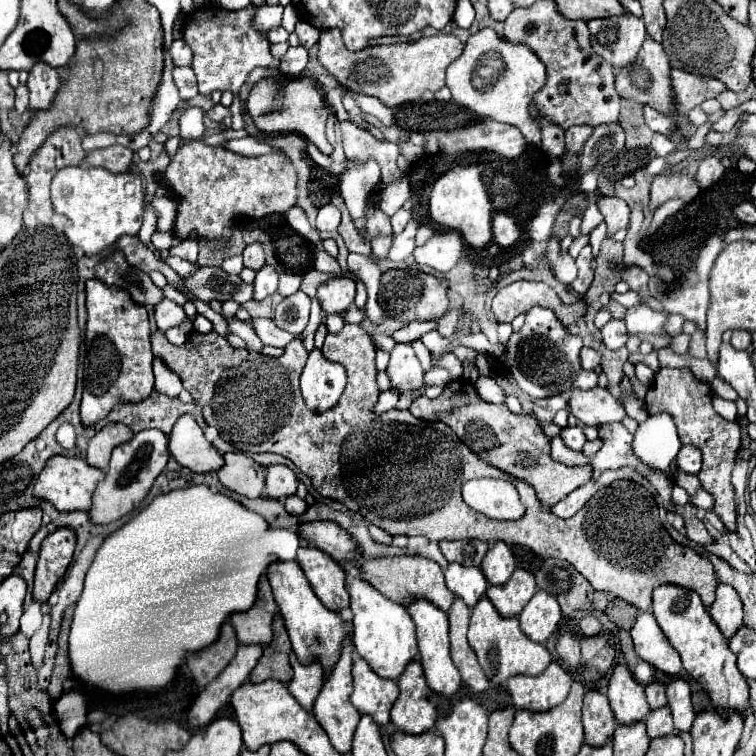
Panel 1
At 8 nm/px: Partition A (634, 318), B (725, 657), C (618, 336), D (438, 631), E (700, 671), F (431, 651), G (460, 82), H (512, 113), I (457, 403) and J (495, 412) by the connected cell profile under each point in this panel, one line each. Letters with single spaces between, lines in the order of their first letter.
A
B E
C
D F
G H
I J

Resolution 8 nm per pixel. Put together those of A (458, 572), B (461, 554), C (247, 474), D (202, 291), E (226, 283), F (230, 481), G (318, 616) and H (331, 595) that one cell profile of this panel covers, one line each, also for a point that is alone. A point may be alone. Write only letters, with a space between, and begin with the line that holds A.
A
B
C F
D E
G
H

